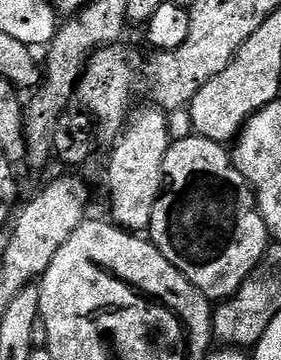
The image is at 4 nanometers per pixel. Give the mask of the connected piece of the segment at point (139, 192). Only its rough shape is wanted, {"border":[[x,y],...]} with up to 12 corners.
{"border":[[130,112],[107,163],[110,218],[143,233],[165,186],[168,112]]}

